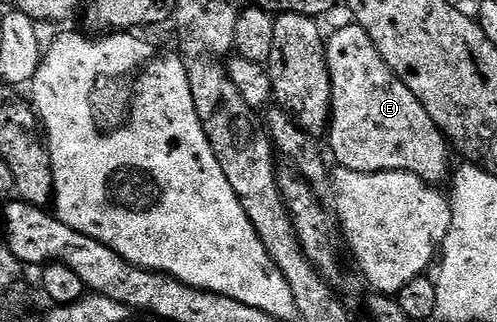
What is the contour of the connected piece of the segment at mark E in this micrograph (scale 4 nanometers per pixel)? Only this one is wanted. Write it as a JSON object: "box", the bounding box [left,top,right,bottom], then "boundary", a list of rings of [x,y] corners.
{"box":[326,22,450,182],"boundary":[[[357,22],[347,28],[329,33],[326,58],[330,62],[330,81],[334,87],[332,119],[328,129],[329,151],[348,168],[349,173],[360,172],[411,172],[427,182],[438,182],[450,168],[450,152],[446,149],[447,137],[435,124],[425,104],[407,86],[406,81],[386,64],[376,42]]]}

